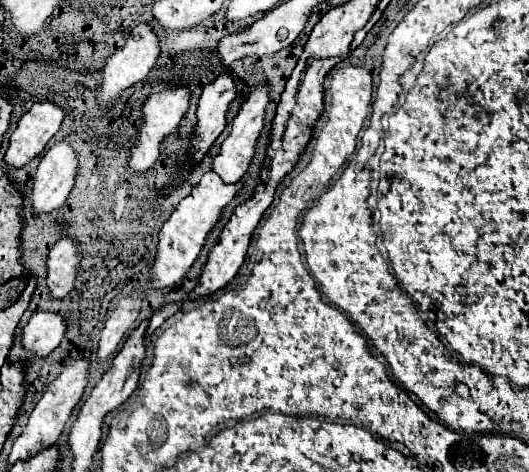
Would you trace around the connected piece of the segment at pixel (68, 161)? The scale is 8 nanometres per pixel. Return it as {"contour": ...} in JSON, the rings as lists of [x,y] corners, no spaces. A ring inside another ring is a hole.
{"contour":[[[57,142],[45,152],[33,178],[31,200],[35,214],[47,214],[63,206],[75,184],[77,168],[77,154],[67,142]]]}

